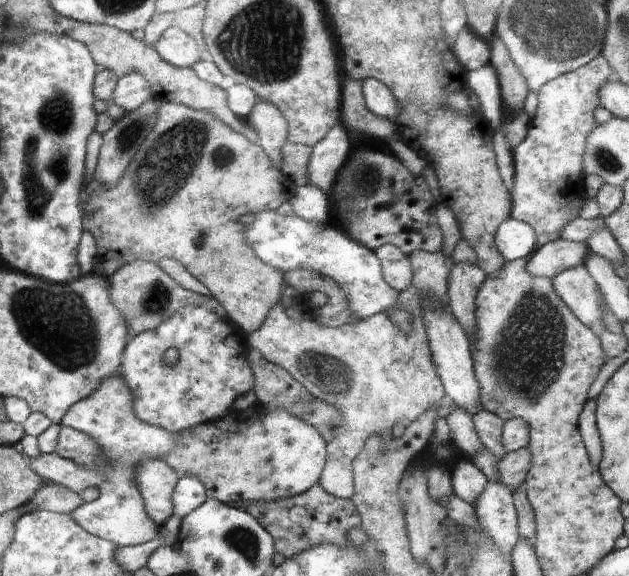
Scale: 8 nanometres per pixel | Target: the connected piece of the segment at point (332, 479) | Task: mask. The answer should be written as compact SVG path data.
M442 249L430 252L415 250L408 256L413 267L413 280L407 291L402 291L401 301L413 314L413 330L405 335L384 313L376 313L357 322L356 325L339 327L322 326L312 318L309 320L292 319L286 315L282 303L274 305L267 320L260 329L249 335L249 346L260 351L269 363L281 366L289 371L306 390L318 395L324 402L332 403L342 411L342 422L333 430L333 441L328 444L328 460L321 474L320 486L332 496L351 499L355 491L353 462L363 449L364 443L372 435L380 435L383 441L389 441L394 423L402 423L405 427L416 421L427 411L437 411L447 401L444 383L437 375L433 364L432 351L429 349L428 334L421 319L423 300L432 295L441 305L447 304L447 280L455 264L455 260Z

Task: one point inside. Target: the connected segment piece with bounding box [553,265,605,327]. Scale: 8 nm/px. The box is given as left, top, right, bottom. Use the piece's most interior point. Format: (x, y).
(575, 286)

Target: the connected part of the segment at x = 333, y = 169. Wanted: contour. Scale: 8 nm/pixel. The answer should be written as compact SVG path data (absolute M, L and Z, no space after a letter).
M339 123L322 140L312 148L306 169L307 184L319 188L323 193L332 193L336 176L350 153L350 136L345 127Z

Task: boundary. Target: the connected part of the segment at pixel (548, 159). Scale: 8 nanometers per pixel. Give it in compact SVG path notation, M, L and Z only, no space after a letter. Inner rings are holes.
M600 54L580 69L570 71L538 91L536 113L528 125L525 140L514 150L513 218L528 223L536 233L538 247L561 238L562 227L578 215L570 212L570 202L582 199L582 165L585 144L596 125L594 109L600 106L598 91L608 80L608 61Z

